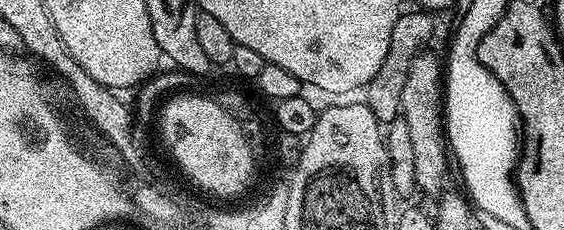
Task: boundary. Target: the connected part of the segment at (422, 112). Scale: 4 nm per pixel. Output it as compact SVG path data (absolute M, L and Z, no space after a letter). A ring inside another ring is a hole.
M419 53L412 61L412 69L408 69L408 81L404 81L400 117L408 121L408 130L412 136L416 188L423 196L434 197L447 186L445 183L448 140L444 126L444 67L440 59L438 63L436 56L426 54Z

